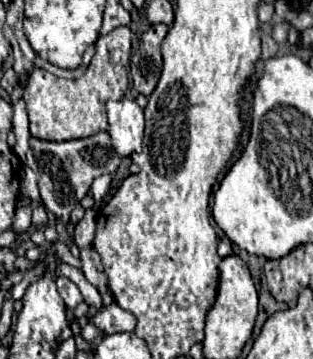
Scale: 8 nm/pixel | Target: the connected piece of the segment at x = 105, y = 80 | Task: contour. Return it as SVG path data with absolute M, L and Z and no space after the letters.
M117 27L111 33L103 35L95 43L95 55L91 59L91 65L87 67L85 75L79 79L61 79L55 77L43 69L33 69L29 83L25 87L23 99L27 103L27 113L29 113L29 123L31 123L31 135L37 139L45 141L69 141L69 139L81 139L95 135L99 131L107 131L107 113L105 113L105 103L109 99L121 99L127 89L127 65L131 57L131 29L129 27Z

